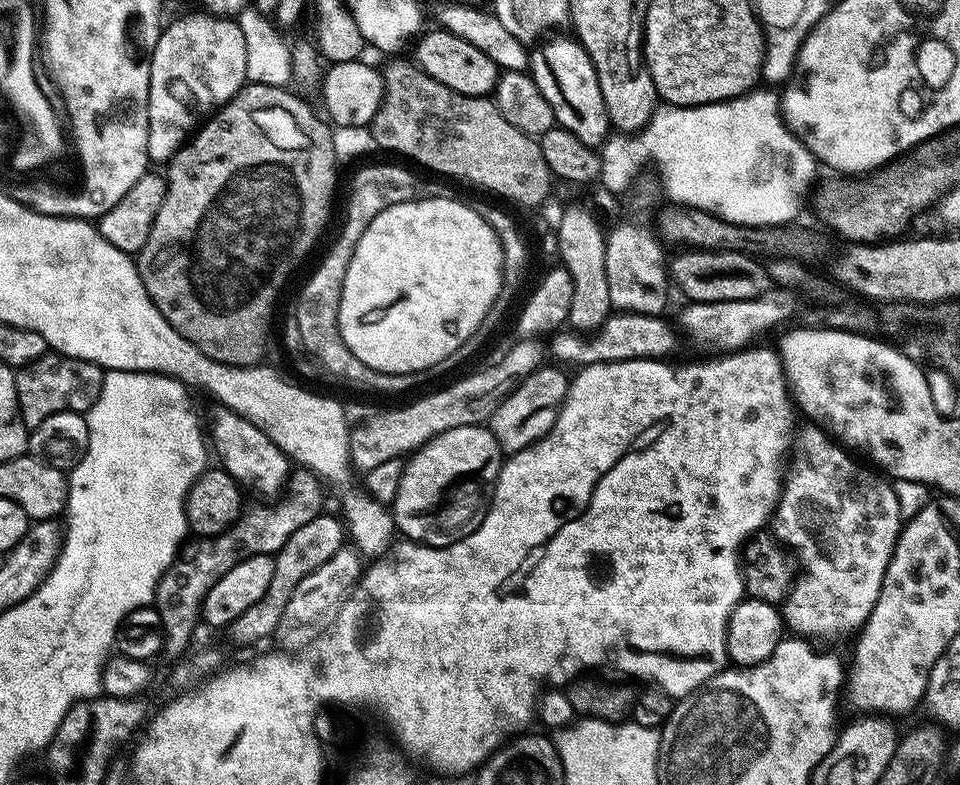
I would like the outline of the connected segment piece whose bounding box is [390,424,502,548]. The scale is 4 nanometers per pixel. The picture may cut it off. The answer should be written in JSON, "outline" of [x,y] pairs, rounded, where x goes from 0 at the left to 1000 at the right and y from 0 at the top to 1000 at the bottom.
{"outline":[[[498,540],[477,543],[473,548],[465,548],[452,559],[445,561],[440,569],[428,577],[421,594],[421,603],[415,614],[415,629],[406,643],[409,662],[414,674],[422,678],[424,687],[439,690],[448,698],[461,698],[458,683],[442,678],[442,668],[433,662],[433,652],[442,652],[454,632],[458,632],[458,622],[467,617],[467,611],[482,609],[483,601],[504,601],[504,606],[518,606],[523,590],[523,572],[515,558],[511,544]]]}

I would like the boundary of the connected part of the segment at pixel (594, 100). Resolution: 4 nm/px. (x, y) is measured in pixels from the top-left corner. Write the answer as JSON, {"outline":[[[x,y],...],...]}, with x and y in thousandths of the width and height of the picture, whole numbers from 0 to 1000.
{"outline":[[[579,46],[553,62],[552,96],[566,125],[572,130],[578,157],[606,176],[606,181],[625,186],[635,172],[631,130],[627,130],[627,110],[623,110],[621,85],[604,52],[592,46]]]}

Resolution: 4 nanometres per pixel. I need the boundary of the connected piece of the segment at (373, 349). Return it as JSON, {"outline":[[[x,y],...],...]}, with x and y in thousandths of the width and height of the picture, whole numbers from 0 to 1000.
{"outline":[[[447,248],[444,255],[442,254],[419,257],[415,262],[406,262],[402,268],[398,268],[398,273],[394,273],[394,278],[390,278],[385,283],[385,288],[381,288],[381,293],[373,303],[373,313],[367,321],[363,343],[358,350],[358,363],[354,371],[354,394],[350,409],[354,413],[356,431],[363,445],[369,451],[369,456],[373,456],[373,461],[385,466],[391,474],[445,475],[452,466],[452,461],[460,461],[460,456],[465,456],[465,451],[473,451],[473,446],[477,446],[477,441],[484,438],[497,422],[524,364],[523,313],[506,279],[494,270],[491,259],[482,260],[479,252],[471,255]]]}

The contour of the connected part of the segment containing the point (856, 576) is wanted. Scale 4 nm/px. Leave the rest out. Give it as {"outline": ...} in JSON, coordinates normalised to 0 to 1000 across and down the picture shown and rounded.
{"outline":[[[842,544],[846,544],[838,550],[838,576],[842,586],[831,587],[829,603],[820,608],[802,668],[808,688],[831,706],[836,727],[839,724],[846,732],[846,739],[830,738],[815,769],[818,796],[824,804],[826,800],[829,804],[826,806],[833,813],[871,810],[874,805],[890,805],[899,799],[906,787],[906,777],[910,777],[915,767],[915,757],[940,671],[932,620],[907,595],[899,596],[891,586],[893,582],[880,575],[861,549],[853,550],[850,546],[853,544]]]}

